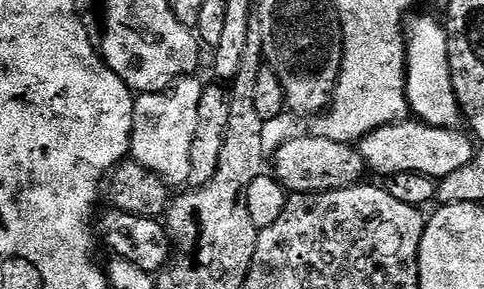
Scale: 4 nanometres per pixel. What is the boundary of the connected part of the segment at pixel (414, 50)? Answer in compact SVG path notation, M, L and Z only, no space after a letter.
M421 17L414 25L412 22L407 41L407 92L412 112L429 125L456 126L460 122L457 120L461 117L461 105L453 90L455 69L453 73L449 66L449 37L444 27L433 17Z

